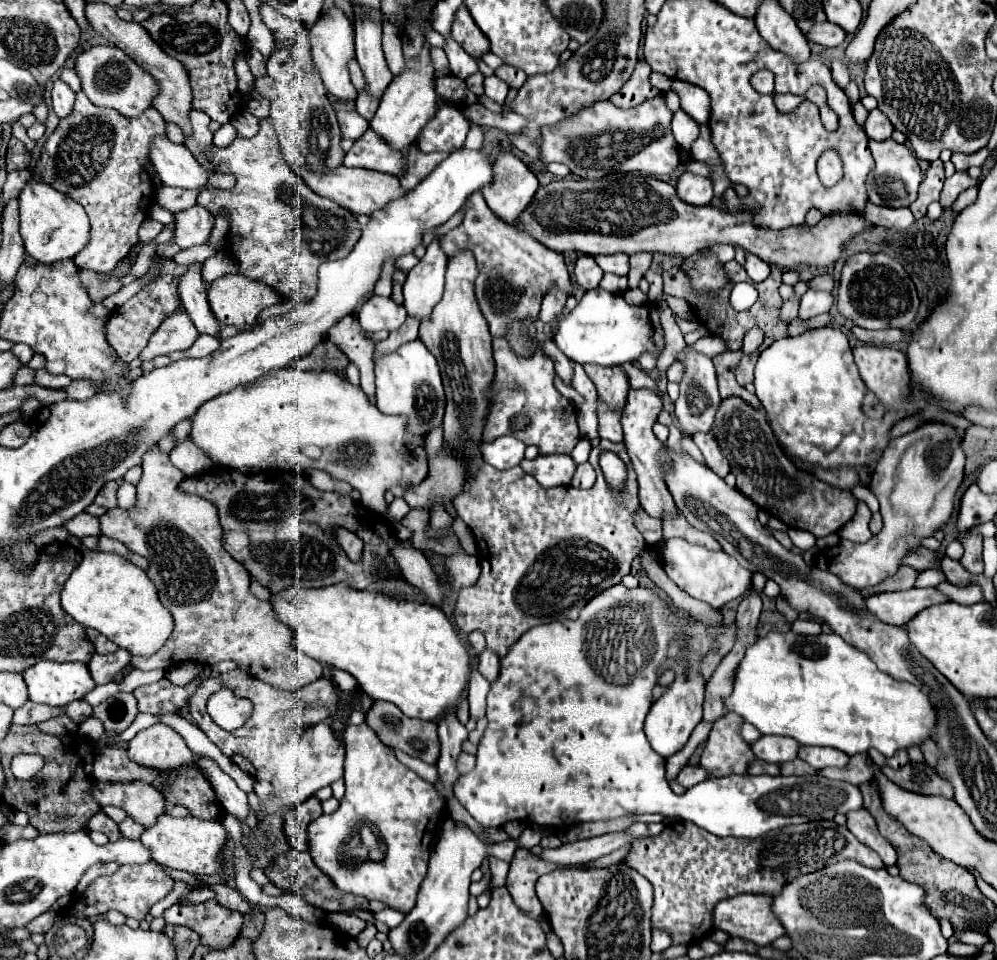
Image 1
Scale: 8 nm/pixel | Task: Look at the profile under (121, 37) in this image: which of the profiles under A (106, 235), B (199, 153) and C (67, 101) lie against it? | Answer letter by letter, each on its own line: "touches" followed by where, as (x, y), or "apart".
A: touches (159, 113)
B: touches (189, 123)
C: apart

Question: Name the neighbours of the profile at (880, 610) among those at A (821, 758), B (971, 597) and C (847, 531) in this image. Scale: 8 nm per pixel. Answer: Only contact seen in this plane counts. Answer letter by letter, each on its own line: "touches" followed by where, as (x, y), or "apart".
A: apart
B: touches (941, 592)
C: apart

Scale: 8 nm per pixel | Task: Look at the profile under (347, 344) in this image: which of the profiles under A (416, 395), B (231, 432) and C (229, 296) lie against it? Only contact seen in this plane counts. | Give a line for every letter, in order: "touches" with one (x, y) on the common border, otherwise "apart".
A: touches (374, 380)
B: touches (366, 395)
C: apart

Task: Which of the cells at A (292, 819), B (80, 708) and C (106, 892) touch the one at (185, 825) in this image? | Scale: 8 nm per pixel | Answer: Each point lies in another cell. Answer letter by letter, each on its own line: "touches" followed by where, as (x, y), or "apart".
A: apart
B: apart
C: touches (157, 863)

